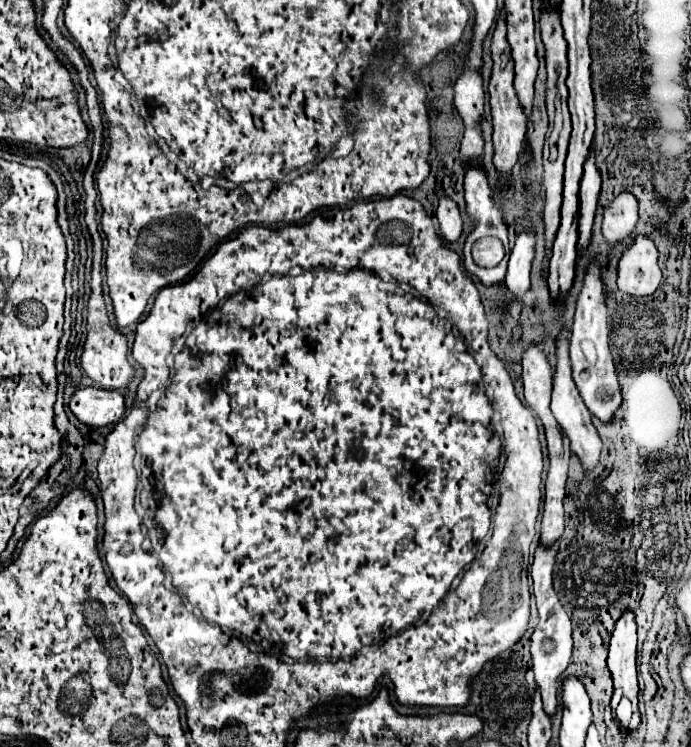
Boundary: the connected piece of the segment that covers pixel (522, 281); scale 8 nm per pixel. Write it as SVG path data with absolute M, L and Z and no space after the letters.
M520 234L510 254L504 286L514 298L524 296L530 288L530 262L534 258L534 242L536 240L532 234Z

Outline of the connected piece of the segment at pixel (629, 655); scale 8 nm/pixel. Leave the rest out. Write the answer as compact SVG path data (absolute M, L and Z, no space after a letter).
M626 612L618 622L610 640L608 668L614 680L612 694L612 710L618 708L622 698L628 698L632 704L632 720L630 728L636 730L640 726L640 710L638 710L638 672L636 672L636 622L632 612Z

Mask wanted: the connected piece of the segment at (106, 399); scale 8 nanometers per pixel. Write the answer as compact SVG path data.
M80 388L70 400L70 410L86 426L100 428L118 422L124 416L126 406L122 394L116 390Z

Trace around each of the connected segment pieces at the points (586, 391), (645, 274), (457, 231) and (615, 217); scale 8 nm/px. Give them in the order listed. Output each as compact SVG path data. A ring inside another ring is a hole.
M592 262L588 266L584 288L578 296L574 326L572 326L572 338L570 338L570 360L572 360L572 378L578 386L578 392L590 410L592 416L598 420L610 424L614 422L620 406L622 406L622 386L618 380L618 372L614 366L614 358L608 344L608 324L606 324L606 306L602 302L602 278L600 278L600 266Z
M638 236L632 246L626 248L618 262L618 288L632 298L652 296L660 286L662 272L658 268L658 252L650 238Z
M442 198L440 206L436 210L436 218L438 218L438 224L440 224L442 240L446 244L454 244L458 240L458 236L462 234L462 228L464 228L464 220L458 212L456 202L452 202L448 198Z
M632 192L618 194L610 206L604 210L602 232L608 238L608 244L622 244L628 238L638 222L638 200Z

